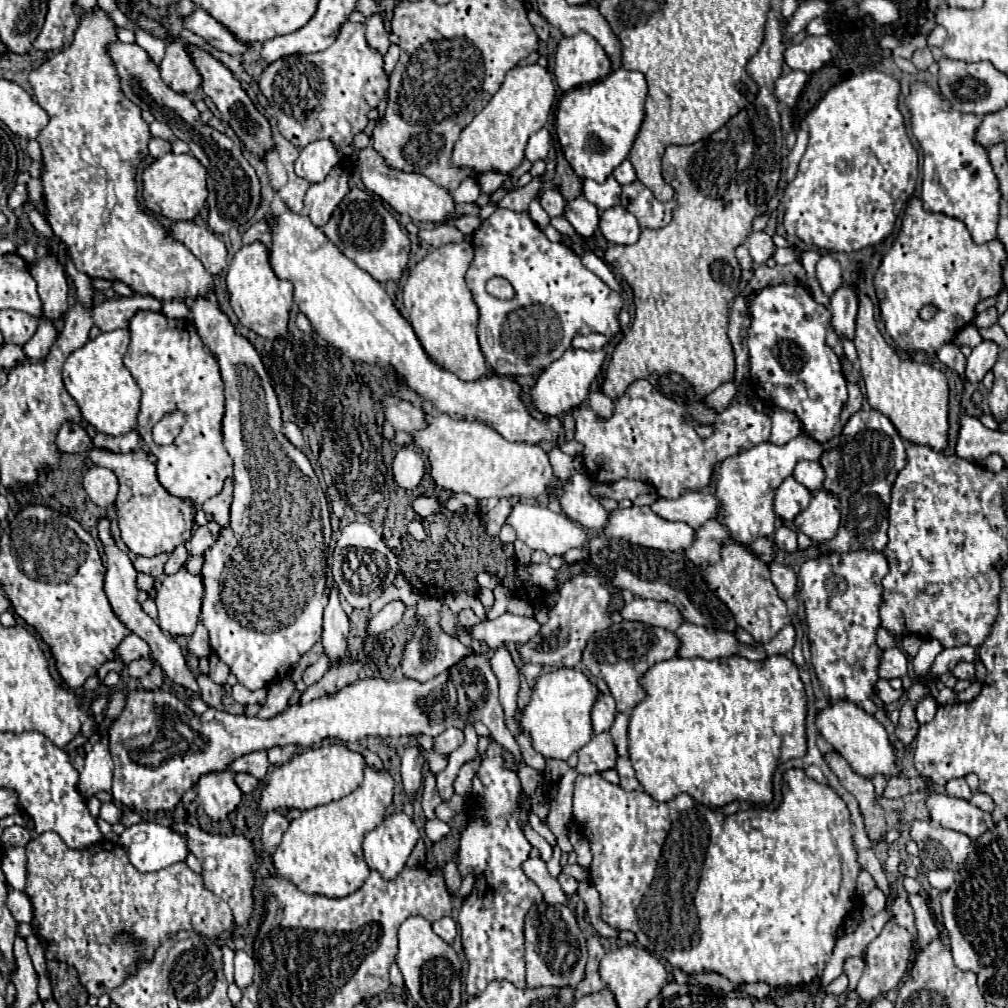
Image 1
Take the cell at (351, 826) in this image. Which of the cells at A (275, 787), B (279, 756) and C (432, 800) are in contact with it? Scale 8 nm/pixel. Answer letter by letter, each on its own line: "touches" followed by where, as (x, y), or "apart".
A: touches (341, 797)
B: apart
C: apart

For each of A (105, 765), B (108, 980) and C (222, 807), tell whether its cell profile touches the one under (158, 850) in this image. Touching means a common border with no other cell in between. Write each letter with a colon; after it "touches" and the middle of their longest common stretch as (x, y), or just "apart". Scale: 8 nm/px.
A: apart
B: touches (140, 870)
C: apart

